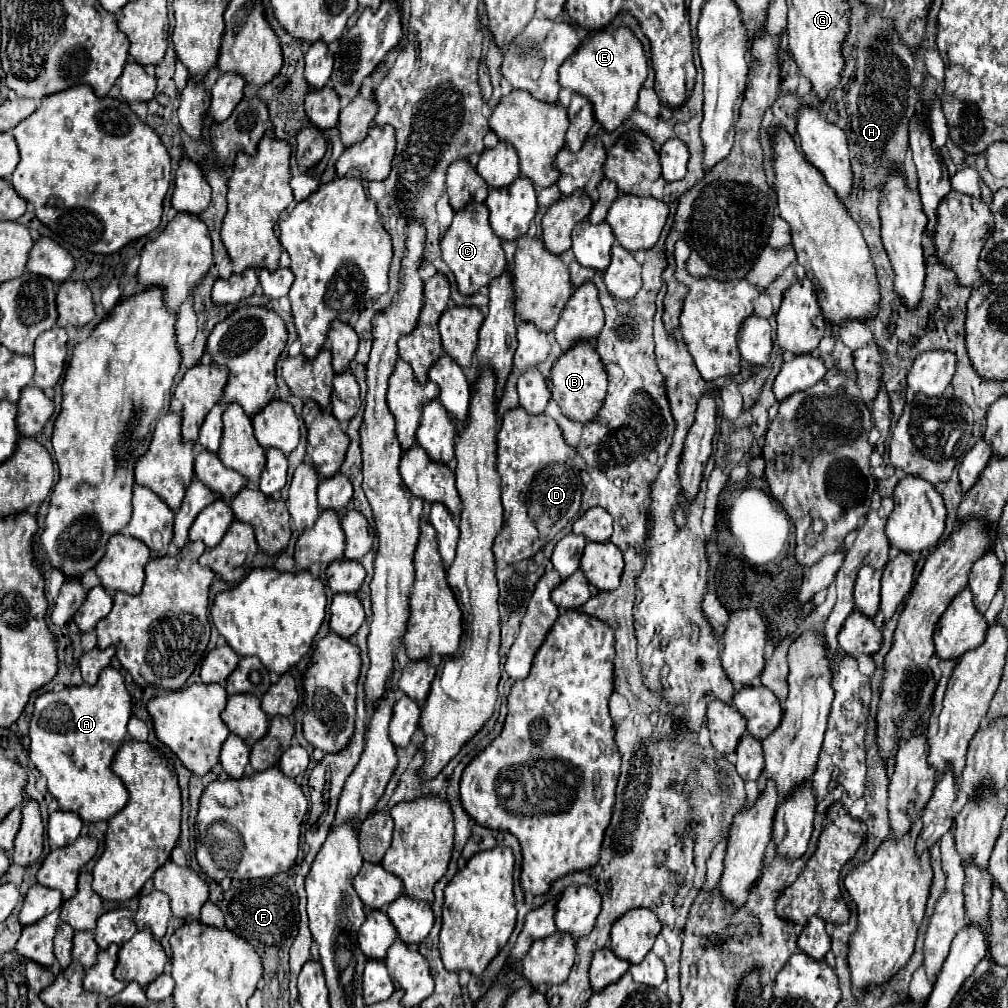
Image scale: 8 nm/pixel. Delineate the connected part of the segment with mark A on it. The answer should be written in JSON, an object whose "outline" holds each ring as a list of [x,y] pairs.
{"outline":[[[111,665],[101,671],[99,681],[93,687],[65,687],[63,691],[49,691],[35,699],[29,731],[29,757],[37,771],[47,777],[47,789],[63,809],[51,813],[47,821],[47,835],[53,847],[63,847],[77,839],[83,821],[95,823],[111,819],[127,805],[127,789],[109,769],[109,763],[125,741],[129,717],[131,695],[125,689],[121,671]]]}

